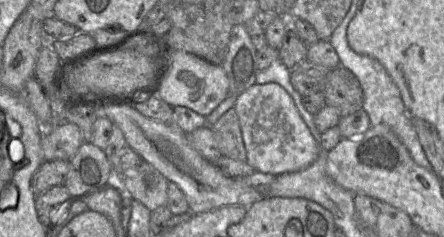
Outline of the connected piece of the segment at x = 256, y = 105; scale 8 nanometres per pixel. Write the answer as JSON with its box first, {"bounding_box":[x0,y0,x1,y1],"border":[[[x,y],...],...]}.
{"bounding_box":[234,83,319,176],"border":[[[277,83],[252,85],[237,97],[234,109],[247,153],[246,162],[255,171],[278,176],[301,171],[317,158],[319,143],[299,114],[291,96]]]}

